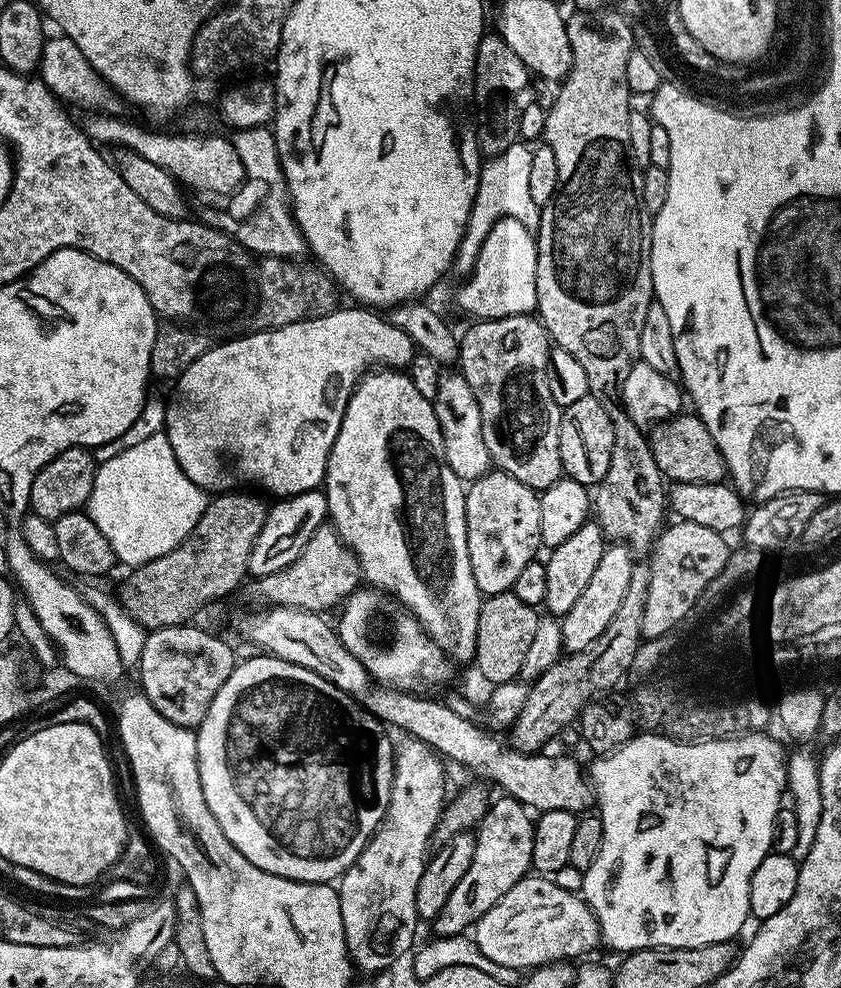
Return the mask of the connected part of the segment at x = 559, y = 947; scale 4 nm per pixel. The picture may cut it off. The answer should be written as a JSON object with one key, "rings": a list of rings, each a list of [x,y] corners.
{"rings":[[[529,874],[523,876],[486,914],[482,914],[480,921],[474,926],[474,939],[478,950],[490,962],[498,962],[499,965],[510,966],[521,970],[541,968],[544,964],[575,961],[575,956],[584,956],[592,952],[596,947],[601,947],[600,927],[596,916],[590,910],[590,906],[584,901],[583,895],[562,890],[555,879],[544,874]]]}

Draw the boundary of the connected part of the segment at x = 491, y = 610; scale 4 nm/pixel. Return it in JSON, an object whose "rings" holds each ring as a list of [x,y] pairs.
{"rings":[[[512,591],[494,594],[481,603],[474,667],[480,671],[482,679],[489,680],[489,685],[510,683],[520,676],[522,661],[526,658],[534,633],[538,631],[540,617],[541,613],[533,605],[522,602],[522,598]]]}

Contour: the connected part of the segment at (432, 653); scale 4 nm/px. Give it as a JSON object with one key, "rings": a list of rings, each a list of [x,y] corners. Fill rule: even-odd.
{"rings":[[[361,586],[349,594],[339,612],[340,621],[335,621],[334,627],[342,646],[362,662],[376,683],[416,690],[419,684],[444,684],[451,678],[453,661],[424,633],[415,616],[395,596],[379,588]]]}

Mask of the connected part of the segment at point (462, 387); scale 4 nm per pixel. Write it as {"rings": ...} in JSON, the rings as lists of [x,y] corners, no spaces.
{"rings":[[[448,371],[438,382],[438,394],[432,401],[432,409],[436,411],[438,426],[442,430],[446,466],[450,466],[460,480],[471,482],[482,478],[493,467],[492,455],[490,450],[486,450],[486,438],[482,438],[482,410],[478,410],[478,398],[474,398],[470,382],[466,382],[459,371]]]}

